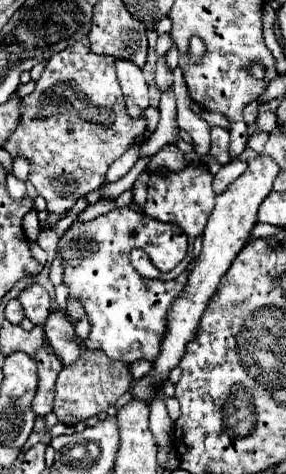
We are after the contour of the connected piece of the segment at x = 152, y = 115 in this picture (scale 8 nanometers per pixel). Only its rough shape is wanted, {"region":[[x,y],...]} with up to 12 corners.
{"region":[[147,107],[141,117],[147,121],[147,133],[153,133],[159,121],[159,109]]}

